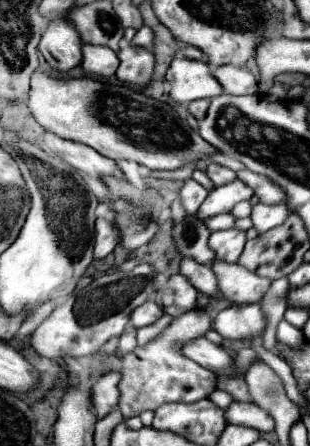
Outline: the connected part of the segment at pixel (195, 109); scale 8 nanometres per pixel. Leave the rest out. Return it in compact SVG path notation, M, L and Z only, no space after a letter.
M201 99L201 101L193 101L191 105L189 105L189 113L197 119L197 121L201 121L203 117L205 117L205 113L207 113L207 107L209 107L209 99Z

